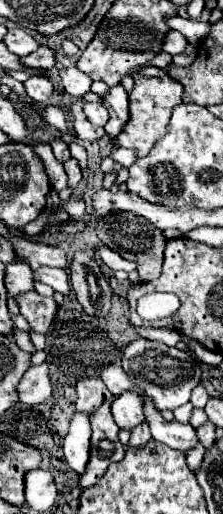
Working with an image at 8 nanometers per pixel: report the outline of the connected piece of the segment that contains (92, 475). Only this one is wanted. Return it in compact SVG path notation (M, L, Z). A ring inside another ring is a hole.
M107 401L91 413L91 429L91 457L85 471L79 475L79 485L83 489L95 485L95 479L99 479L111 463L121 461L125 455L125 449L117 439L117 423L111 417L111 405Z

